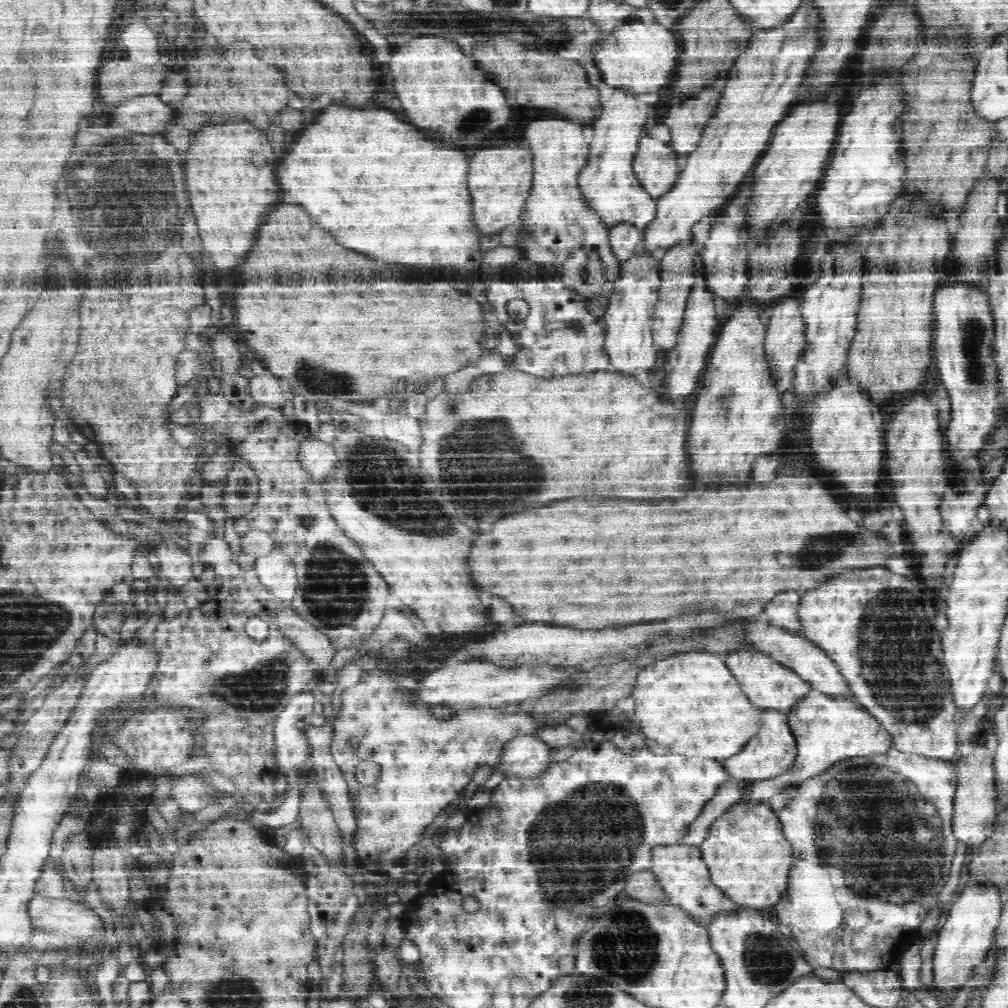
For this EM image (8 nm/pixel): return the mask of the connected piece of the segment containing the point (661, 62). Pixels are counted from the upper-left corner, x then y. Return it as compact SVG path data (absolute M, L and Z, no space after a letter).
M634 20L632 24L620 24L598 48L596 64L602 68L606 84L624 84L624 88L636 88L636 92L658 91L658 88L668 84L674 76L680 56L680 42L672 30L660 22L644 24L640 20Z

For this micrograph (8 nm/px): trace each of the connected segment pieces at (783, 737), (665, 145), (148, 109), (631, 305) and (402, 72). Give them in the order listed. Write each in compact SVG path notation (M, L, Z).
M766 710L761 715L760 730L736 752L734 756L722 758L719 762L724 771L738 780L763 781L784 774L794 766L797 757L796 735L792 732L790 716L780 710Z
M649 134L641 137L634 165L648 194L657 199L668 192L676 184L682 164L672 142L662 142Z
M138 96L116 108L116 120L128 130L142 134L164 134L174 120L174 110L156 96Z
M640 246L632 252L632 256L628 256L626 260L621 261L620 276L615 282L612 294L608 298L609 301L605 313L601 319L605 323L606 328L606 354L611 359L611 364L615 367L615 370L636 373L637 368L650 371L655 365L657 348L652 340L650 318L658 300L660 285L660 254Z
M438 36L412 38L392 54L390 72L394 76L394 90L406 110L406 120L420 128L432 128L432 132L444 132L444 136L448 136L448 140L456 140L456 144L472 146L510 118L510 106L506 104L504 90L494 84L494 76L490 72L478 68L476 60L462 52L456 40L444 40Z

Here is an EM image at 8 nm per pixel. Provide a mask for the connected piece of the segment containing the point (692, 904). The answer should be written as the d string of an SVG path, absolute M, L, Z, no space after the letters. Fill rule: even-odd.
M675 843L653 848L652 854L652 870L660 874L660 878L656 877L656 880L667 894L666 902L680 906L704 927L709 928L720 914L738 914L746 909L754 909L751 906L738 904L727 893L724 893L722 888L712 882L708 865L704 863L702 857L701 847Z

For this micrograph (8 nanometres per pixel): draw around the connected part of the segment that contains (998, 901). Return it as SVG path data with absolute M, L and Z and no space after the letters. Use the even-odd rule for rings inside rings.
M971 876L958 900L950 903L948 916L943 917L938 927L934 957L934 989L950 993L953 989L965 987L972 979L976 966L985 960L993 950L992 938L1000 920L1004 899L1002 889L987 877Z

